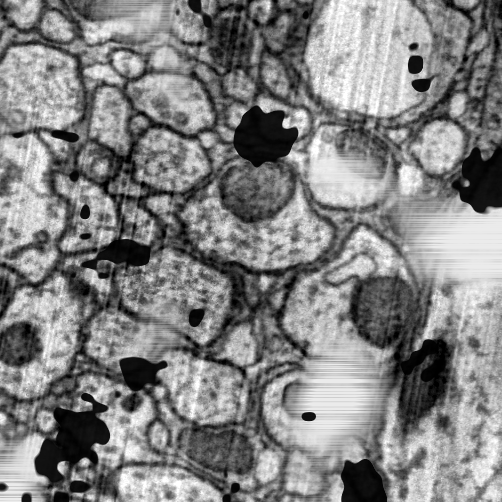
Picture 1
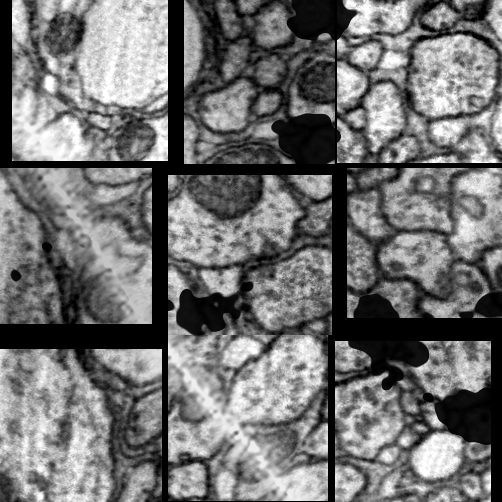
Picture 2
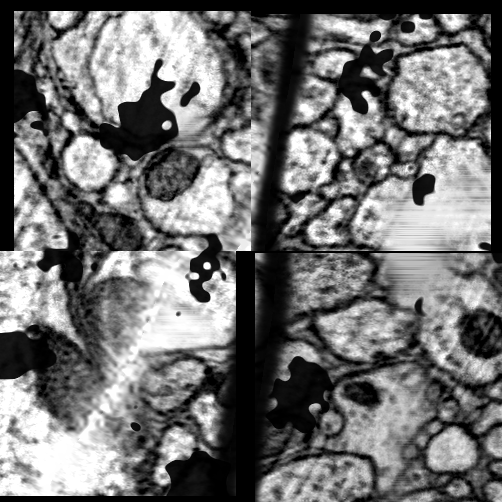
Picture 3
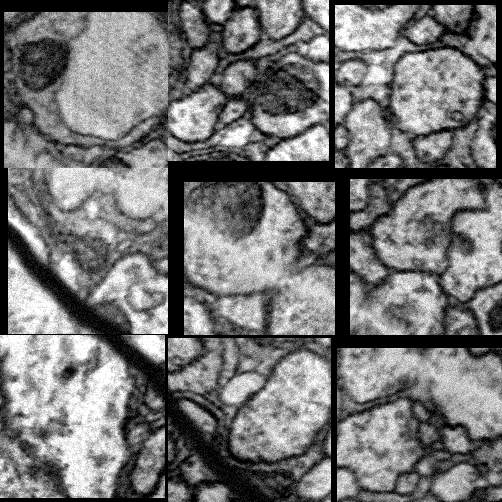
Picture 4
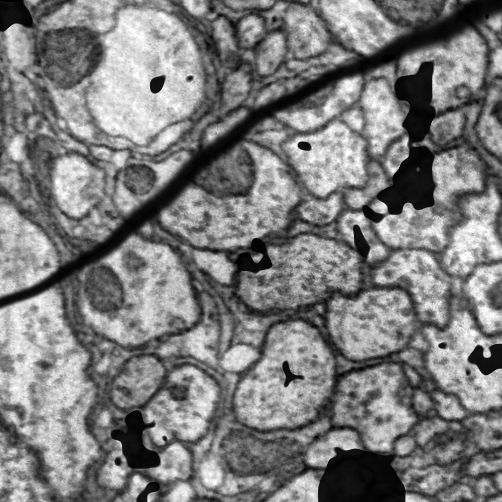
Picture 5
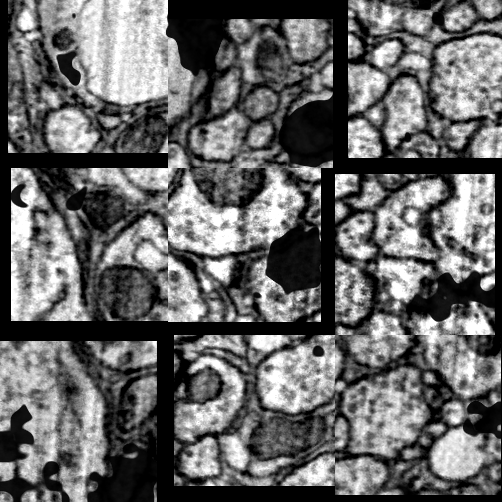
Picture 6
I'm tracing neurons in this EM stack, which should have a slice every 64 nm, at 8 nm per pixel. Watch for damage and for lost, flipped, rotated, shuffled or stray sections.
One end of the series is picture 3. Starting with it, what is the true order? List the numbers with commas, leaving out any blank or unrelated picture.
3, 1, 6, 2, 4, 5

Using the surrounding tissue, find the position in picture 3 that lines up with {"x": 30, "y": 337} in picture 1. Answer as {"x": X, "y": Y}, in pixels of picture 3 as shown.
{"x": 472, "y": 329}

